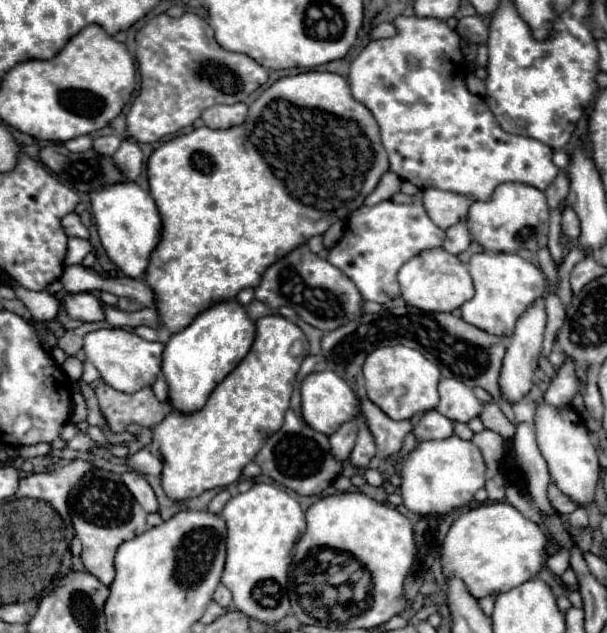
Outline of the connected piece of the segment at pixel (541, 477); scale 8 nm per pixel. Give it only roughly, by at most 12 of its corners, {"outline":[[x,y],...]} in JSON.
{"outline":[[519,423],[513,455],[541,515],[549,469],[537,447],[533,423]]}

